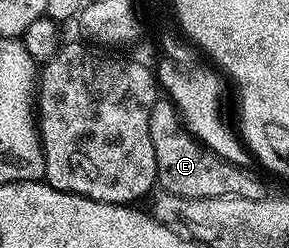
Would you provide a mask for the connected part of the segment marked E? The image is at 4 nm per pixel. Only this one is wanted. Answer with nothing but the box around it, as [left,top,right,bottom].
[150,97,265,199]

